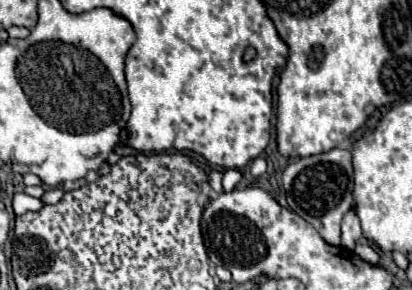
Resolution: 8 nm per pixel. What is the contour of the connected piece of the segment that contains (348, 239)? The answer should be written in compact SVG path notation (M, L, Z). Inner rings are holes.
M351 209L345 217L343 217L343 225L341 225L341 245L345 249L353 249L355 243L363 237L363 231L361 231L361 223L359 223L359 217L355 215L355 211Z

